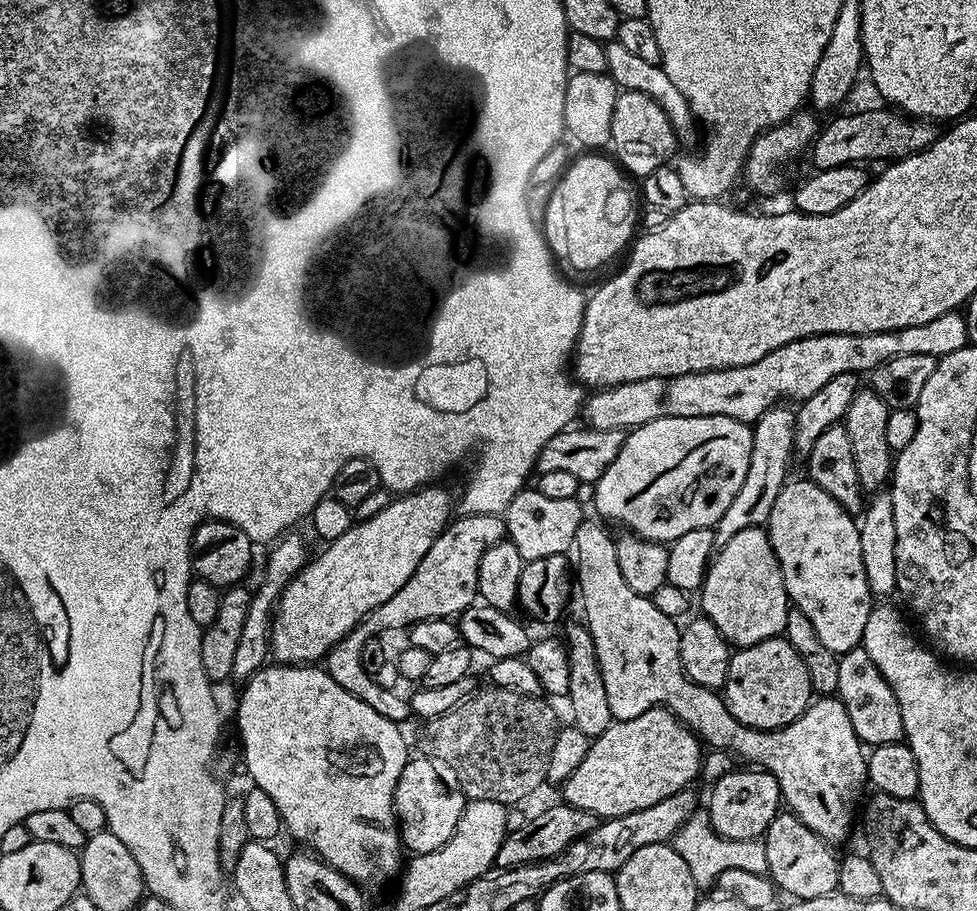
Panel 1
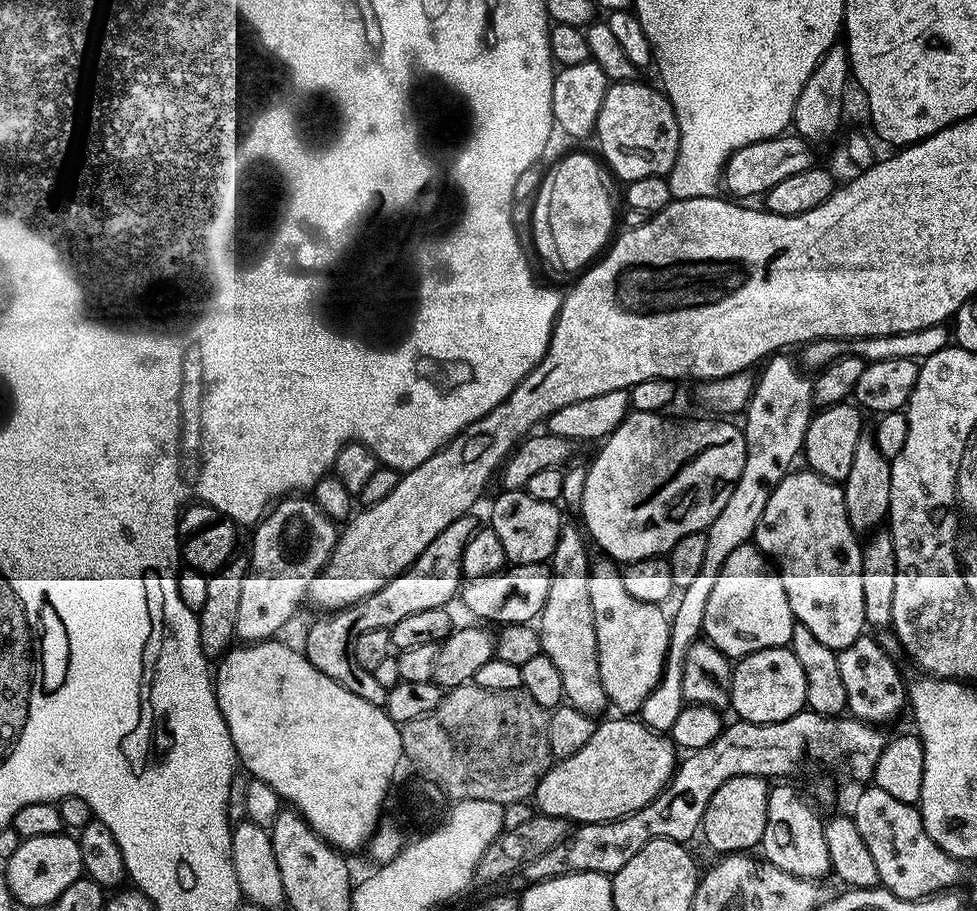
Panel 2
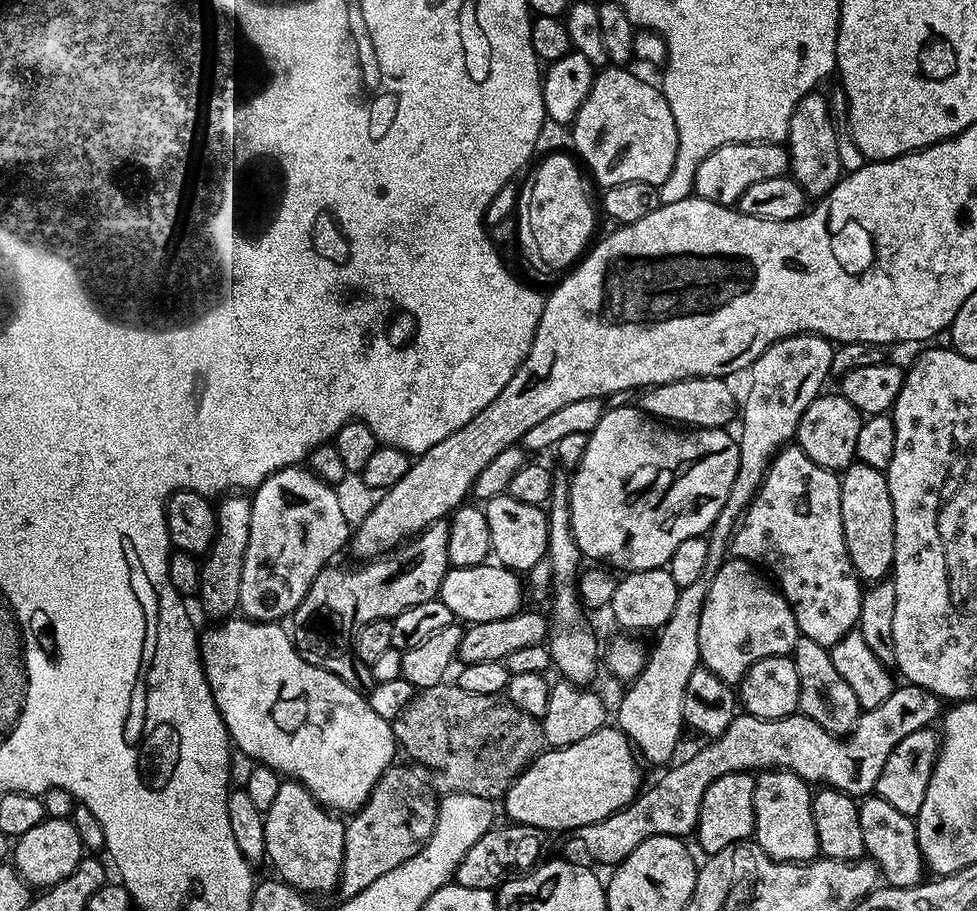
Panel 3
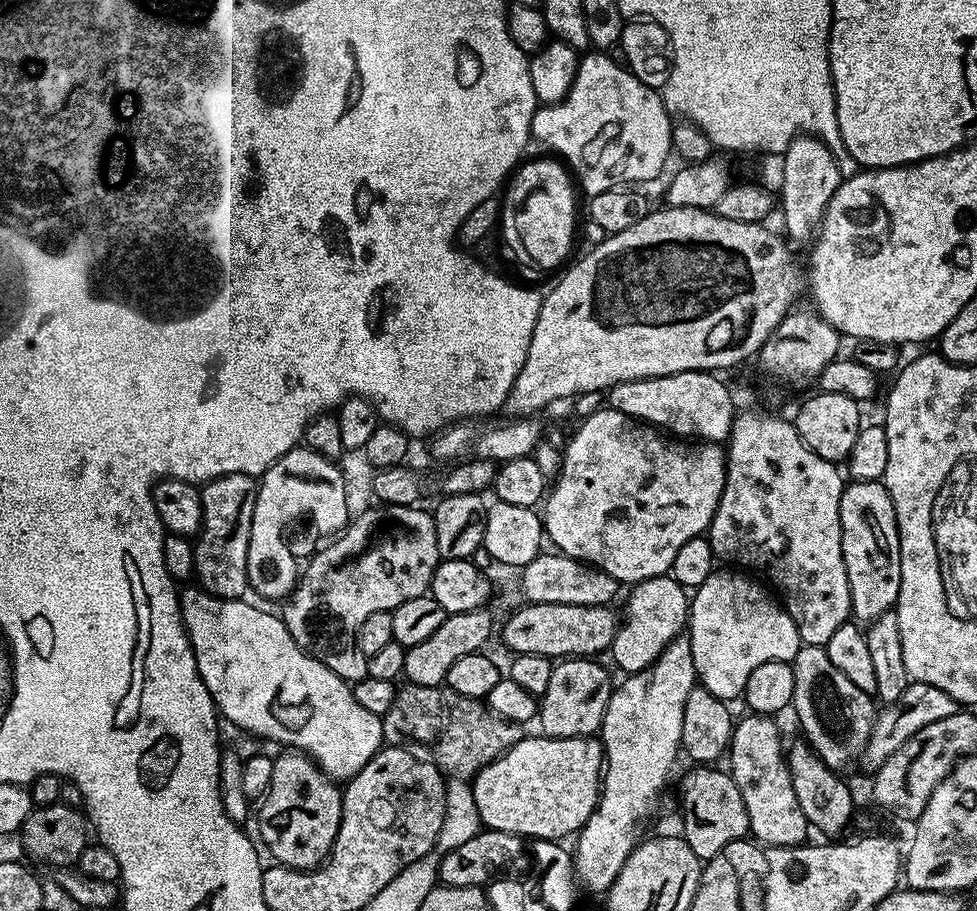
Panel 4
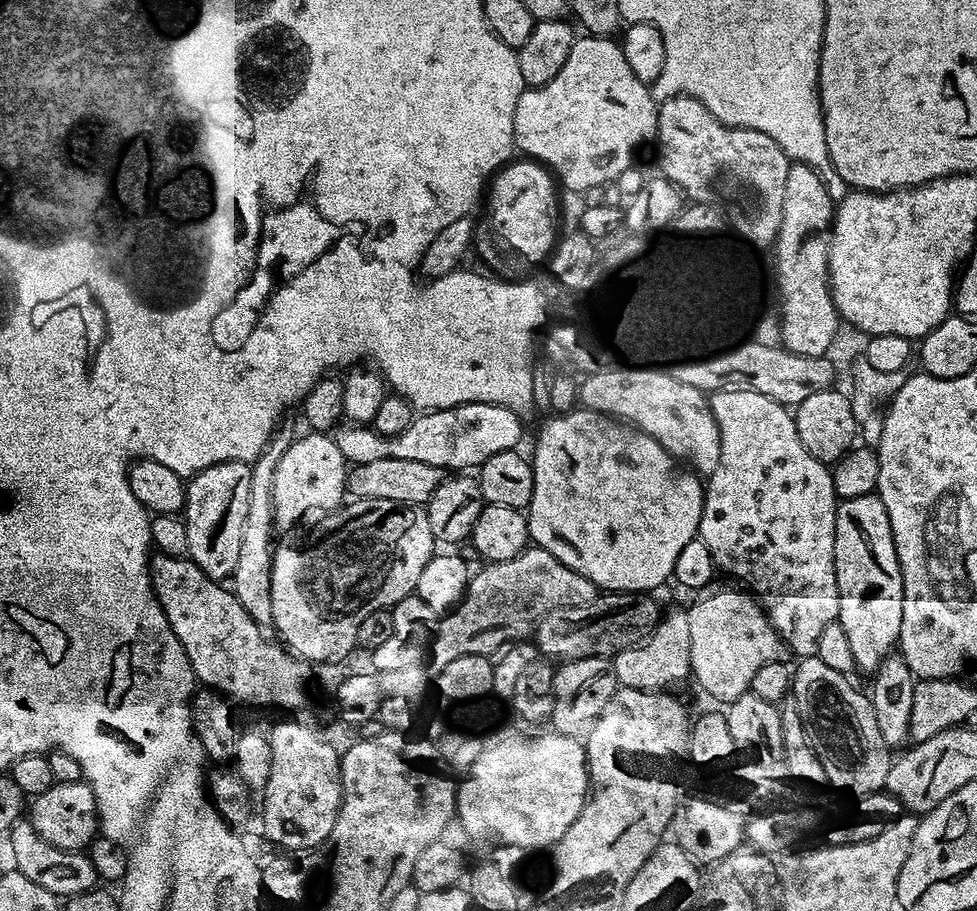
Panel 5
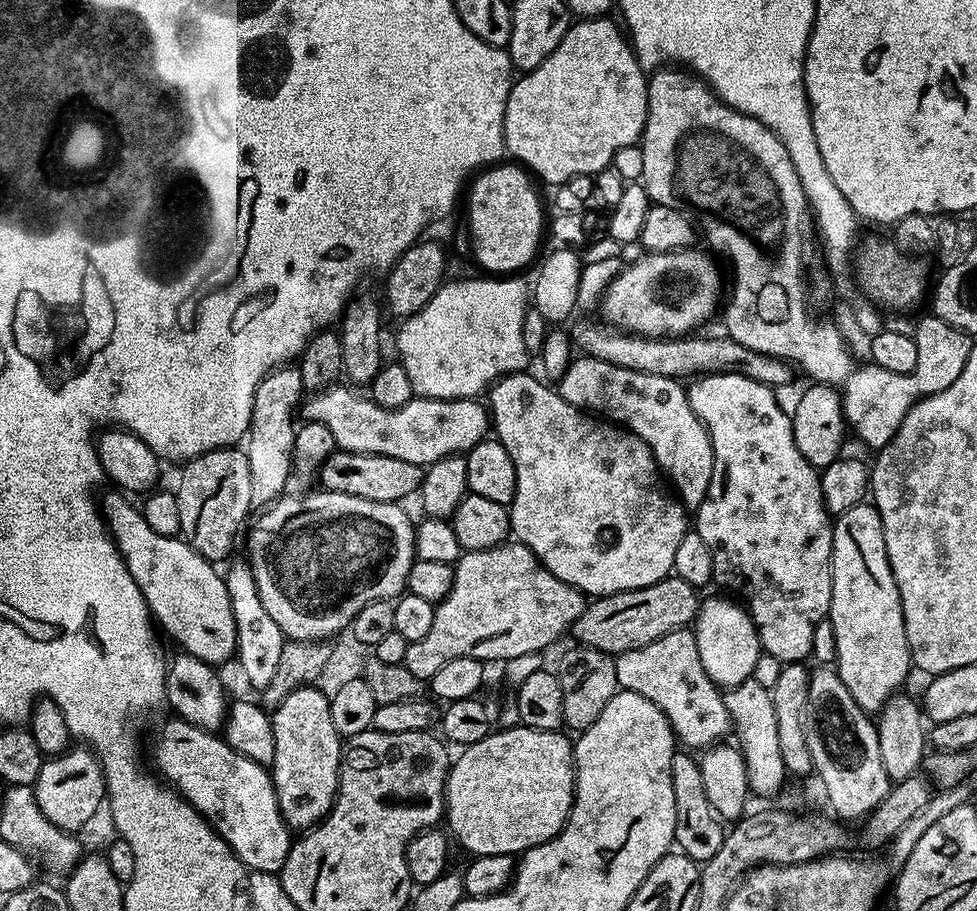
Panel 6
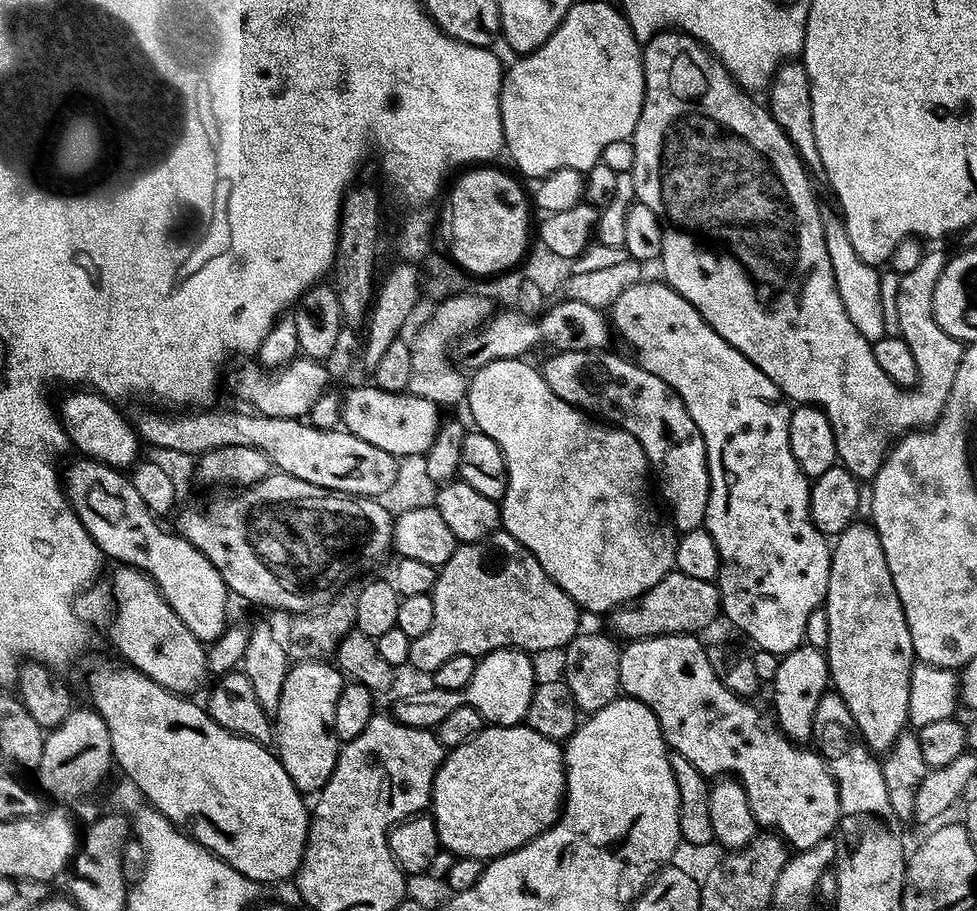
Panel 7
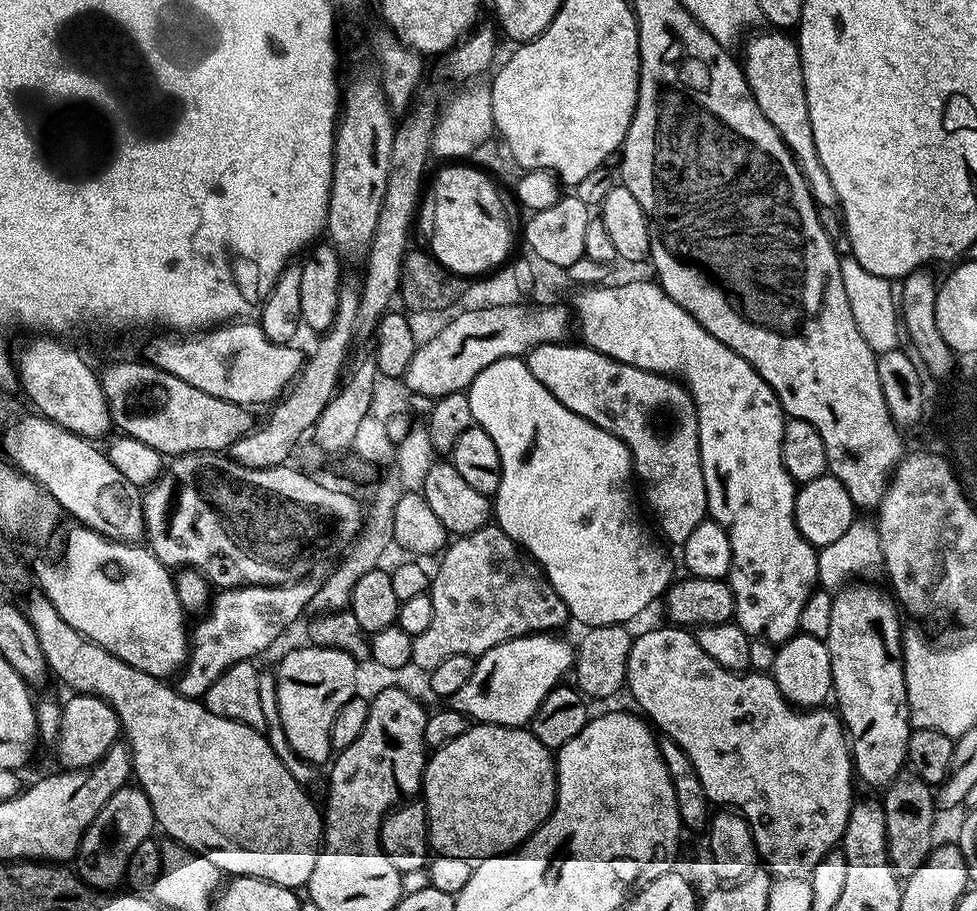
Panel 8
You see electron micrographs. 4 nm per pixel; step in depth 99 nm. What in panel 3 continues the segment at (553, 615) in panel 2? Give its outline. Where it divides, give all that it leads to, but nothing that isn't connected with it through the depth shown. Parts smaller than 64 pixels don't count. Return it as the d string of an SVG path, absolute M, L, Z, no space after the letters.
M554 480L551 484L551 498L548 499L547 550L550 574L554 582L552 588L552 612L550 611L550 628L548 649L551 654L553 667L559 670L563 679L571 681L580 687L591 685L598 670L598 660L602 652L598 650L598 640L586 626L586 610L580 599L577 580L582 568L584 557L574 540L572 523L570 522L569 502L570 482Z

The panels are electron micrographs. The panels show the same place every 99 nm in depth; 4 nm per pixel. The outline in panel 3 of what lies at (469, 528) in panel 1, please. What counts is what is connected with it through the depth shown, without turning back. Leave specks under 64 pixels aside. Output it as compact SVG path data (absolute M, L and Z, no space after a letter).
M436 520L419 533L415 538L391 549L387 554L381 554L369 559L361 568L332 568L326 566L314 578L308 591L308 597L296 607L290 617L290 635L292 643L296 645L296 652L306 662L342 678L346 686L355 692L369 693L372 690L373 678L371 667L356 657L352 648L354 638L366 622L375 620L391 620L393 616L402 614L410 606L418 606L418 602L437 599L440 595L442 578L449 570L448 562L448 520Z

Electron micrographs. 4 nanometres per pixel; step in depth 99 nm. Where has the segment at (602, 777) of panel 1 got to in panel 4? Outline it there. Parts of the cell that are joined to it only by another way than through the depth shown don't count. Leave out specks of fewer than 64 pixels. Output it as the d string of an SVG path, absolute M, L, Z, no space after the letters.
M525 735L509 752L482 769L474 778L472 793L478 802L480 819L488 828L525 838L533 836L536 842L560 842L571 832L572 835L579 833L600 803L602 769L606 764L604 746L599 739L590 736L552 738L535 735Z

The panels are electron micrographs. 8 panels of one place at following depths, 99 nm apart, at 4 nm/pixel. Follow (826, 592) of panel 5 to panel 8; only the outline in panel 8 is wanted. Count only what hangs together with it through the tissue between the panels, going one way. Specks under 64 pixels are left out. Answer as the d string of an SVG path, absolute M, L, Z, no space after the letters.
M628 280L625 284L608 284L605 288L584 288L577 294L576 306L574 305L574 320L577 325L580 323L580 336L584 339L581 340L583 347L591 348L594 352L600 352L603 356L609 356L626 366L634 366L638 370L656 372L659 376L671 376L681 381L684 387L687 388L688 393L692 395L692 405L696 407L696 421L698 422L702 474L706 482L708 516L715 524L720 524L724 527L726 534L730 538L730 570L726 579L730 590L734 594L734 610L736 611L734 623L749 638L759 638L768 640L777 646L782 645L800 632L802 606L806 606L810 594L818 584L817 549L813 548L810 542L806 542L806 538L802 538L802 534L798 530L796 519L794 518L798 485L795 480L790 478L790 474L782 462L782 434L786 423L784 407L778 402L772 387L760 377L758 370L754 370L754 366L750 366L750 362L746 362L746 358L734 354L734 350L730 350L730 346L718 342L718 338L714 338L714 334L707 332L685 308L678 306L678 302L674 302L674 298L670 298L665 294L659 283L649 280Z

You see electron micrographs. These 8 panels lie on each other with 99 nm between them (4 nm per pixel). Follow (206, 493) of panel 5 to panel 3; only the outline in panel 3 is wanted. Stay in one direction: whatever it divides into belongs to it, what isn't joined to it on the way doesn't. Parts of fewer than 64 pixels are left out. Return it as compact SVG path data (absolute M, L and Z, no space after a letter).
M228 494L215 505L216 509L216 540L208 549L200 565L200 590L198 601L204 607L208 616L213 616L213 621L220 622L231 617L239 609L240 599L238 590L242 590L242 562L246 558L246 550L250 542L250 514L252 513L252 502L244 494Z

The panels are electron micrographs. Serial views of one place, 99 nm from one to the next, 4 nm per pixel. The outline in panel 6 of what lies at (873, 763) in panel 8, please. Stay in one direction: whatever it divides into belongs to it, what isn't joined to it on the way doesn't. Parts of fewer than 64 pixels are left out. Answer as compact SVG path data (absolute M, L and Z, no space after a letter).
M871 502L850 506L850 510L846 510L840 516L835 517L832 525L832 597L830 598L827 619L832 621L832 629L834 630L834 642L836 643L834 667L836 673L840 675L842 682L846 682L846 690L850 690L850 694L854 697L854 702L858 702L858 706L862 706L864 712L869 714L879 713L885 702L903 689L900 687L903 686L904 679L908 676L908 671L913 671L914 665L908 639L906 638L906 626L904 625L898 586L894 582L894 574L890 570L890 558L886 554L886 534L882 526L882 518L880 517L880 511L876 509L876 505Z

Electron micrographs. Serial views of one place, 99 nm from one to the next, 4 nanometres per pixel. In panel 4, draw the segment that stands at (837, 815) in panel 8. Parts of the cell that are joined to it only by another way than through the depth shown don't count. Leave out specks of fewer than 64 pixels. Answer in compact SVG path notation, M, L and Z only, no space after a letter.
M671 574L646 578L641 584L631 585L628 601L622 608L622 626L617 627L616 637L612 639L610 657L621 668L621 673L631 674L641 672L651 666L666 650L666 646L671 640L676 639L685 631L689 623L689 593L678 583Z

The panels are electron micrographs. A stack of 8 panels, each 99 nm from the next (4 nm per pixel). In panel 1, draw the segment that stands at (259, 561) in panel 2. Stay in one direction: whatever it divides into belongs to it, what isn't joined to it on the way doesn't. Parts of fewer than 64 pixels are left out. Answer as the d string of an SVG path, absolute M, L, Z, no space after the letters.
M292 530L271 545L272 553L268 556L268 565L264 568L264 581L260 589L252 592L250 610L246 610L246 622L242 626L242 638L238 641L238 650L234 654L233 681L246 682L258 669L265 667L270 660L270 637L272 634L272 613L280 592L304 569L310 559L310 551L299 536L299 531Z

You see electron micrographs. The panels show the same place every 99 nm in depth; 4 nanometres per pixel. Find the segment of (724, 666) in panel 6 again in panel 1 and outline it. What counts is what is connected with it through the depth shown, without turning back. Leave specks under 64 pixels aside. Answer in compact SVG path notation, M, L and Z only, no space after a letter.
M747 527L741 533L734 534L726 546L715 553L699 596L703 615L714 622L719 632L735 647L748 647L783 633L790 601L777 556L770 546L768 533L763 527Z

